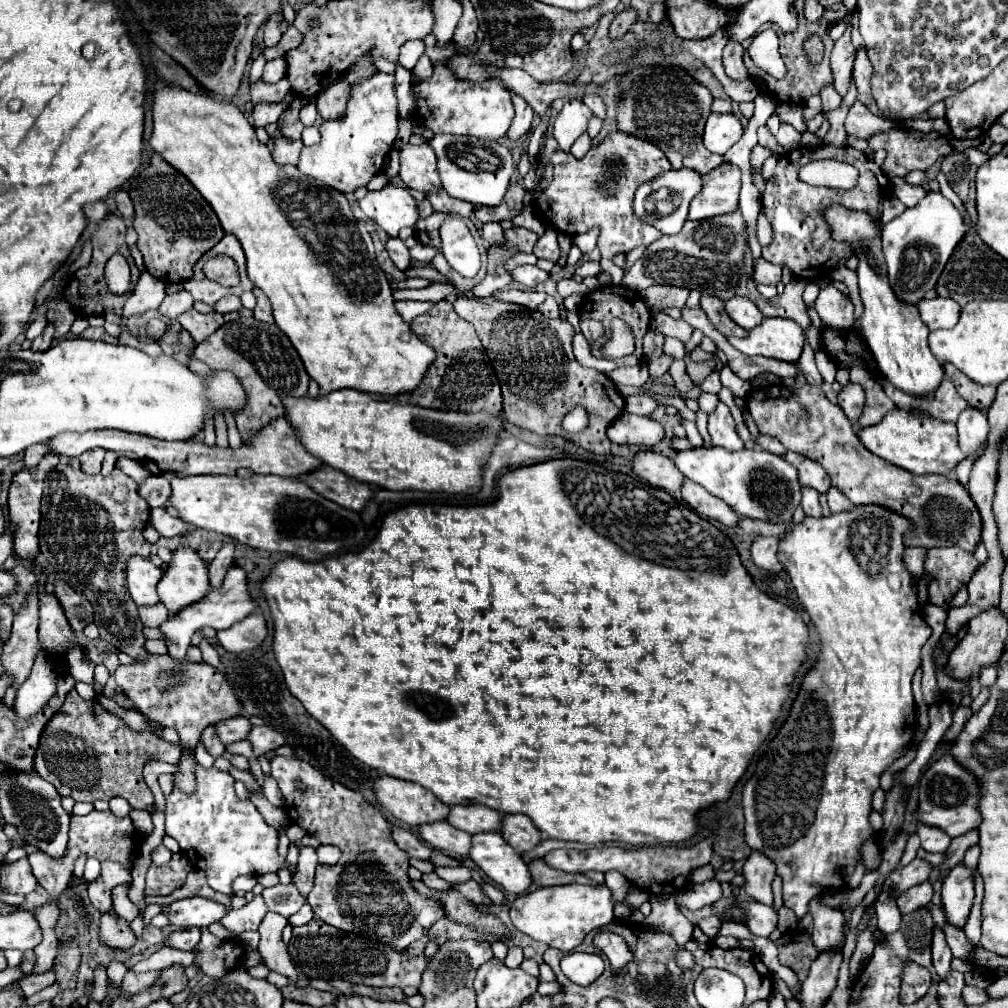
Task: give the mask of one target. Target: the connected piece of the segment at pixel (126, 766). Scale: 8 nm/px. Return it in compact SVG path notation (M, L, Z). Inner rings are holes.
M71 690L61 706L41 732L35 752L35 772L49 780L61 796L71 796L75 802L111 800L123 796L133 808L145 810L153 804L153 794L143 782L143 766L151 760L177 764L181 748L143 730L131 730L119 716L105 710L99 700L83 700L77 690Z

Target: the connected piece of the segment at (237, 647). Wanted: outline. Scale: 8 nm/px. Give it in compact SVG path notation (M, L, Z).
M251 614L227 630L217 632L219 644L229 652L245 652L257 648L267 638L267 622L263 614Z

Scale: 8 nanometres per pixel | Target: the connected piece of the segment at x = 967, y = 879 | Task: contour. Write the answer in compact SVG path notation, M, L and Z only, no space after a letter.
M957 864L943 880L943 912L951 926L965 928L973 906L973 876L965 864Z

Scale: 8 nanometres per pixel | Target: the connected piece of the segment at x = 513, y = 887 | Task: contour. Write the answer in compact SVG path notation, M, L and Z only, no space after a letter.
M497 832L475 834L469 856L505 892L525 894L533 884L521 854L515 852Z

